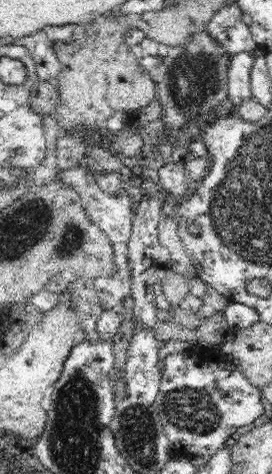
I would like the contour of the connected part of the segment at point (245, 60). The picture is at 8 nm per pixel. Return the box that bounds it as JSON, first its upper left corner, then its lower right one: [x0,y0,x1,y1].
[227,52,253,104]

